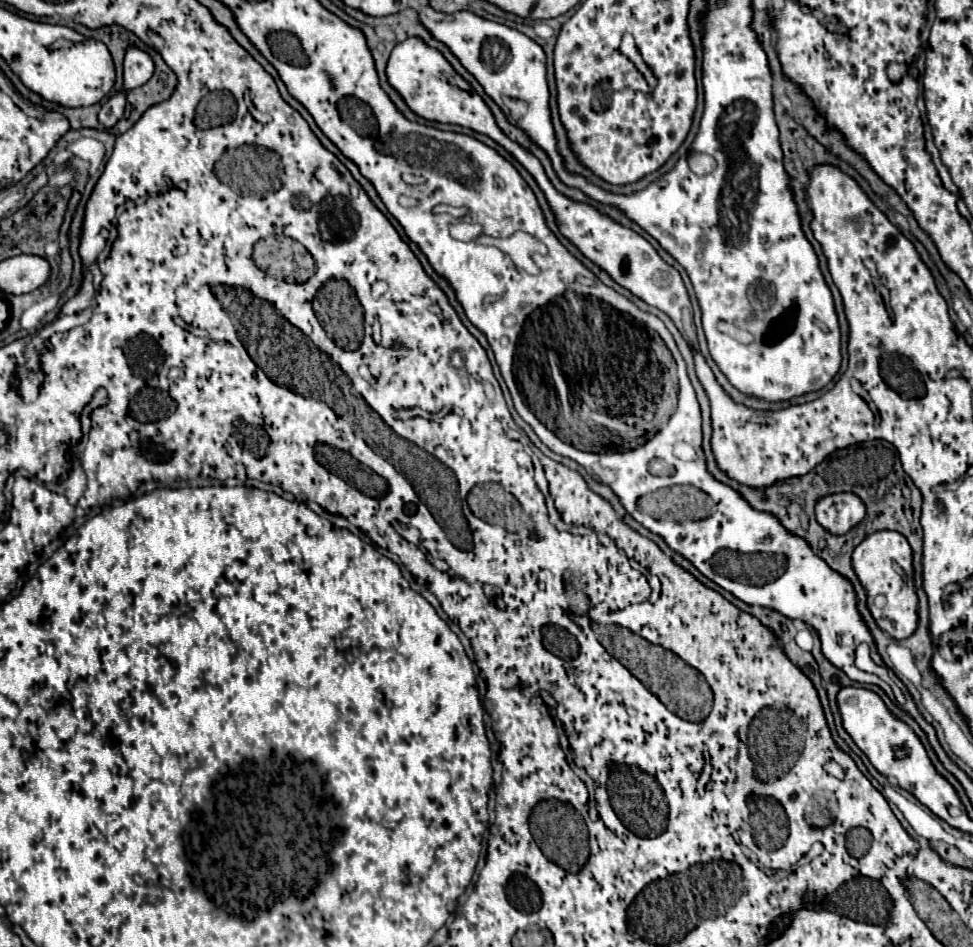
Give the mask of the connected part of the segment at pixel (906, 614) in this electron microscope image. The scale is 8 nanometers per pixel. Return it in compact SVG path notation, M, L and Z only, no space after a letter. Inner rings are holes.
M886 529L868 535L854 549L852 565L864 589L868 591L868 609L872 611L878 627L898 641L910 637L918 627L918 595L914 591L912 549L906 537L902 537L898 531ZM880 597L884 597L886 603L880 603Z

